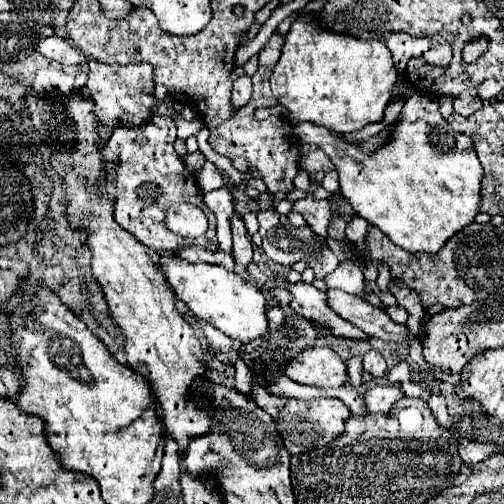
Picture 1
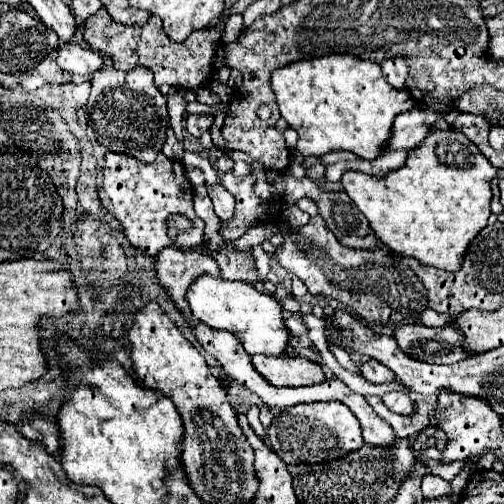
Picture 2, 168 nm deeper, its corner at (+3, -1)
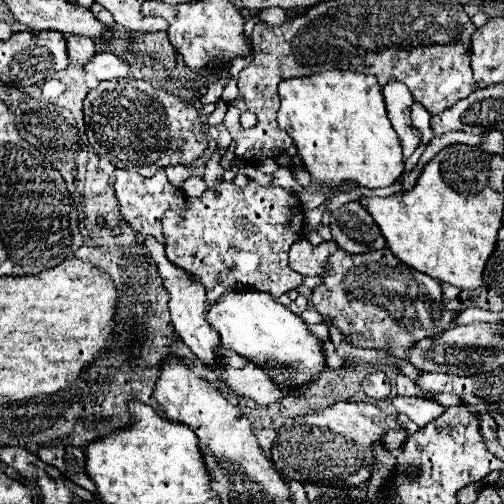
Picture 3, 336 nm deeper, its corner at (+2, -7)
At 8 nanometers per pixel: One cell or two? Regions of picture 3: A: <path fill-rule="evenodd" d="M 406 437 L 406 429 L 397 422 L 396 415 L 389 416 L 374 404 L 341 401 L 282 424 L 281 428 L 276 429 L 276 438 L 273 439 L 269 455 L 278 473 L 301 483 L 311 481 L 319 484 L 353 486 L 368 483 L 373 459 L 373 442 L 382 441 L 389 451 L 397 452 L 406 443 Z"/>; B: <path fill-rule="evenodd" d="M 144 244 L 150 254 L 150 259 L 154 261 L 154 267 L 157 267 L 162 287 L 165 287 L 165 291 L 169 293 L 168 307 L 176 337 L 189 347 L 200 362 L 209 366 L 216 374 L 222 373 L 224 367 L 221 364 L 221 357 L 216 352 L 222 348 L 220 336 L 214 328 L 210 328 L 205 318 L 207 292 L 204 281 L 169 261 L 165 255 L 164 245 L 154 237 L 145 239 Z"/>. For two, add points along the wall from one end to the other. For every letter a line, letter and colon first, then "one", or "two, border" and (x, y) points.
A: one
B: one

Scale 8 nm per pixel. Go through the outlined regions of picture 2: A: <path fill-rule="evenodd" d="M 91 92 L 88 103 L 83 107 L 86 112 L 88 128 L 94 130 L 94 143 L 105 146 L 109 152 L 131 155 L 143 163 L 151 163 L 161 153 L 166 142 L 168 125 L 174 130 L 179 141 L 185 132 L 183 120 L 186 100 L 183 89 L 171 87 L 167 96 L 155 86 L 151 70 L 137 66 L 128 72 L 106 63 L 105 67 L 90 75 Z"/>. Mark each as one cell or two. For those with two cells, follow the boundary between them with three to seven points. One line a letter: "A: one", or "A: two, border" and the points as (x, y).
A: two, border (167, 96), (166, 107), (169, 124)

